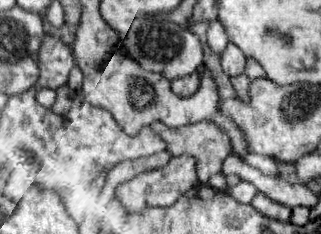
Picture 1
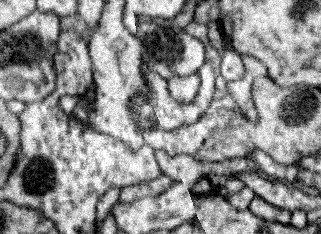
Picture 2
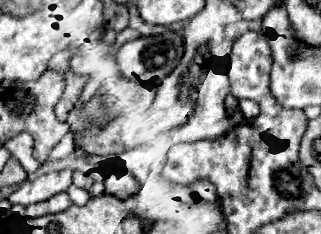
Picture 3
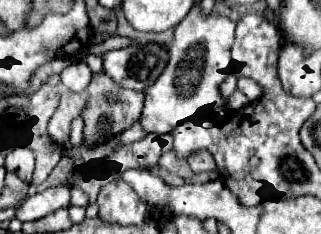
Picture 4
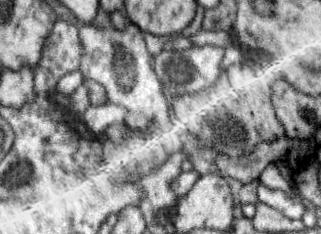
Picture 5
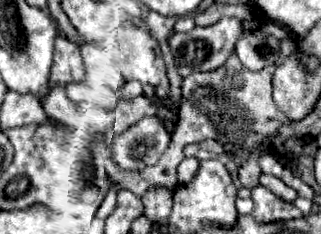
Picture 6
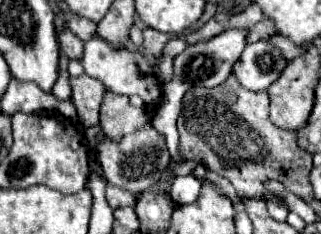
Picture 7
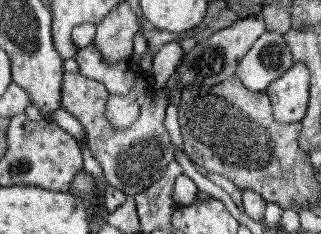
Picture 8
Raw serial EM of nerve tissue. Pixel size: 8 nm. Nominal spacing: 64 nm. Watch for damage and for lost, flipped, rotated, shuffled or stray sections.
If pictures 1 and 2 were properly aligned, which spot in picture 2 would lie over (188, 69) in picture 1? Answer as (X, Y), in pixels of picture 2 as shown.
(185, 74)

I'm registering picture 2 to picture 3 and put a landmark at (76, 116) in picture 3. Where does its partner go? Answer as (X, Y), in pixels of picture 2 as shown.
(242, 121)

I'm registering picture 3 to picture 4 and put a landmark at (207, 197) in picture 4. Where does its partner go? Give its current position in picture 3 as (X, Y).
(203, 216)

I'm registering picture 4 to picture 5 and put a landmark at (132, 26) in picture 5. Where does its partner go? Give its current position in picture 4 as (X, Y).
(183, 23)

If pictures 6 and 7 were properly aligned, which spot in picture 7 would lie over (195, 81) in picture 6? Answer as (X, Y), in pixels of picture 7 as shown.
(192, 98)

